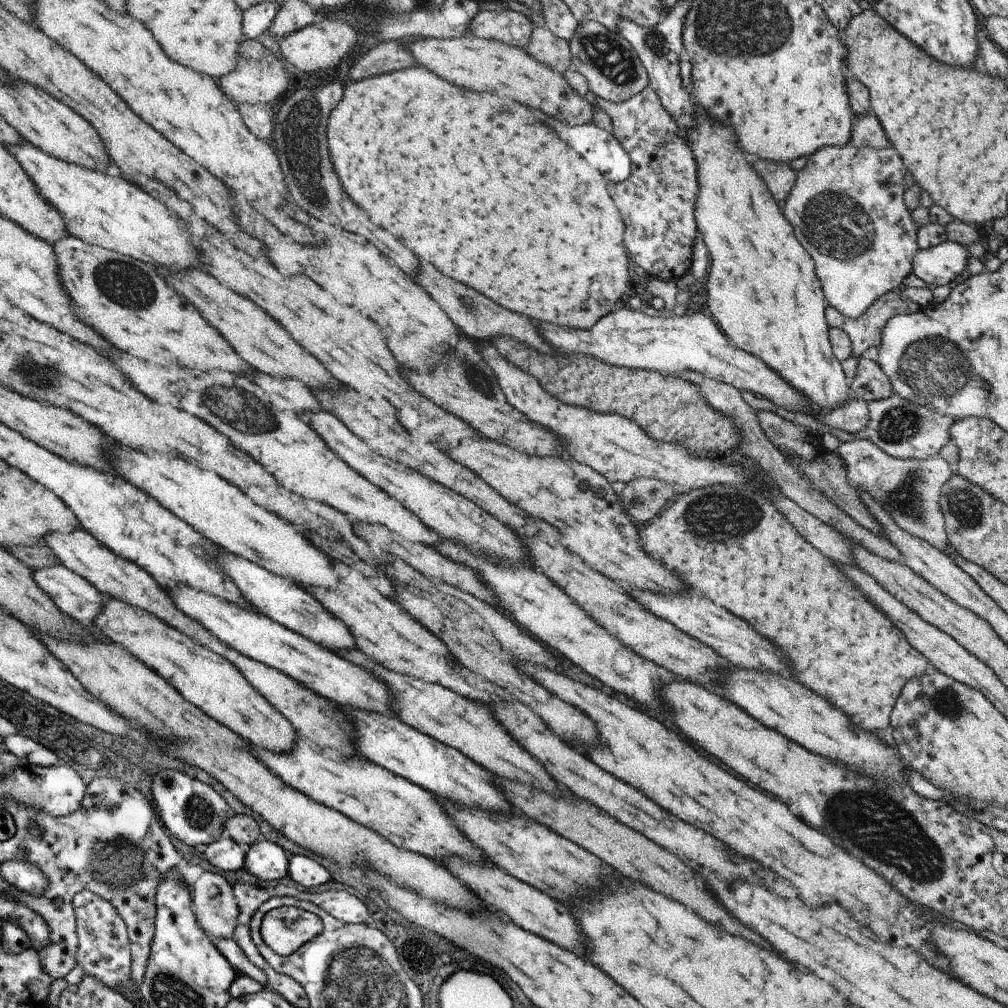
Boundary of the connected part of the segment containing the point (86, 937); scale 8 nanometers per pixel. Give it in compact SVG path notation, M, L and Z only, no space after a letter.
M84 890L72 900L73 912L76 917L76 966L82 968L86 976L94 976L103 981L108 988L128 996L137 1007L144 1003L135 997L135 981L132 980L131 968L134 966L130 952L130 934L124 920L118 915L110 902L96 896L90 890Z

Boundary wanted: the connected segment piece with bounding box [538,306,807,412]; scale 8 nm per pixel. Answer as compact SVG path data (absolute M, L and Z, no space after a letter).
M620 307L600 318L588 330L574 330L554 324L538 323L540 336L557 353L590 356L618 367L652 370L662 374L681 376L684 372L696 372L701 376L733 385L753 395L760 394L776 407L789 411L801 411L807 400L790 388L772 368L760 358L734 346L721 332L713 318L704 312L684 316L665 317L646 309Z

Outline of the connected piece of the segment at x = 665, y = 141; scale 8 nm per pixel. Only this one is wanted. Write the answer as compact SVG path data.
M651 87L636 94L630 100L614 104L604 99L596 100L598 108L603 109L612 119L612 134L624 148L631 162L631 172L624 182L610 182L608 190L616 208L621 213L625 232L624 247L634 263L643 268L650 278L666 282L677 282L691 271L693 245L698 234L696 216L696 200L700 192L698 164L694 159L692 148L685 135L676 126L676 122L662 107L660 98Z

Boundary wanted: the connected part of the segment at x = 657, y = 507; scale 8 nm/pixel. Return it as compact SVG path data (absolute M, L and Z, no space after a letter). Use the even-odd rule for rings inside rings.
M640 478L626 483L620 500L626 514L641 527L671 505L676 495L673 485L664 480Z

